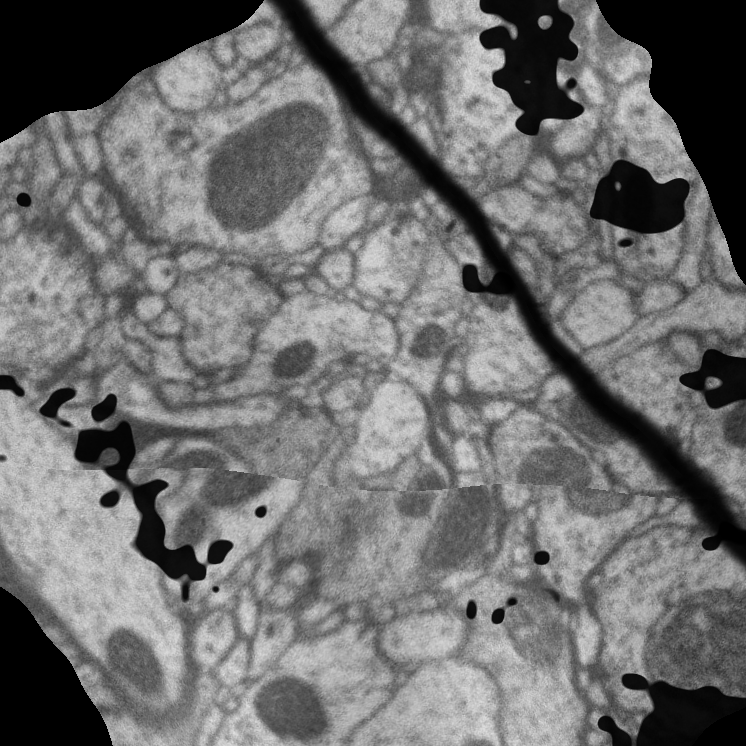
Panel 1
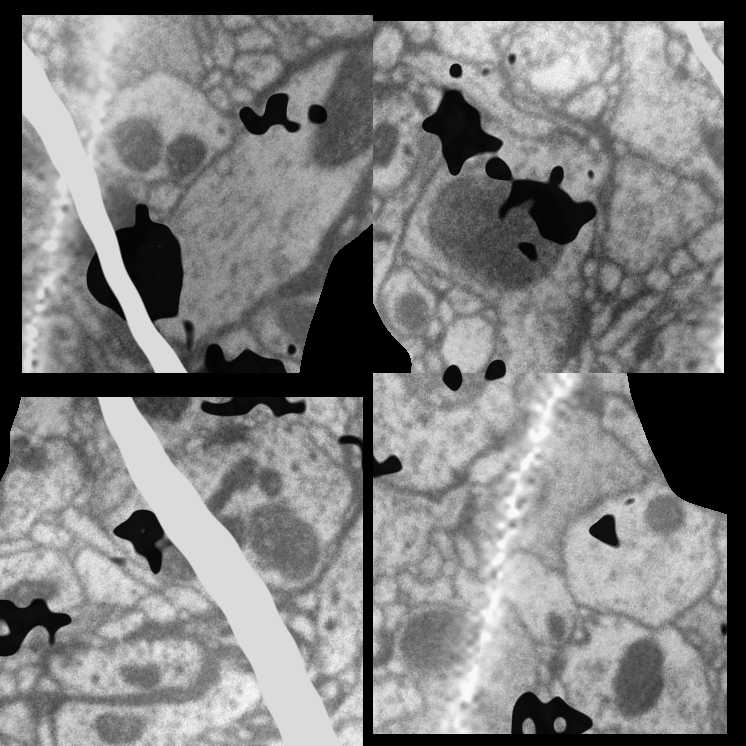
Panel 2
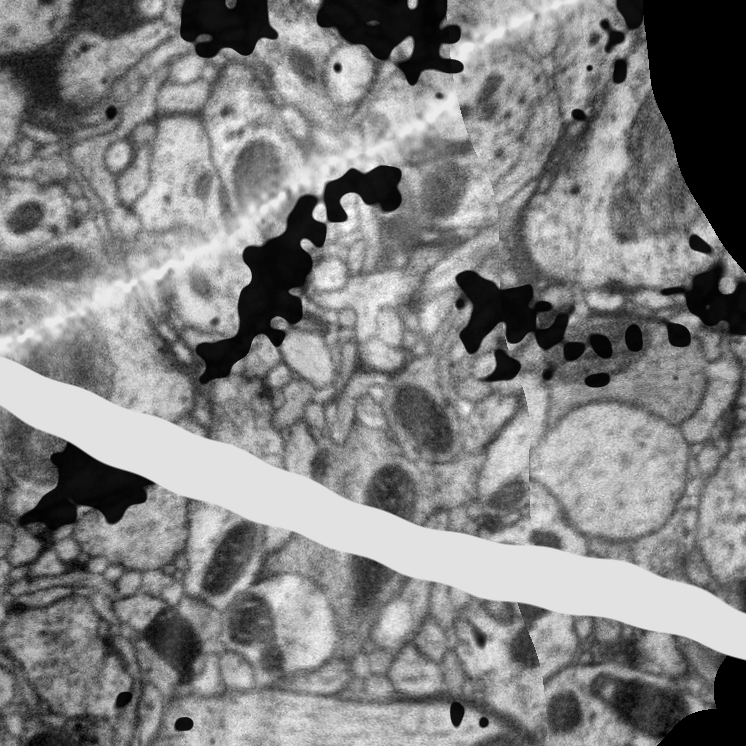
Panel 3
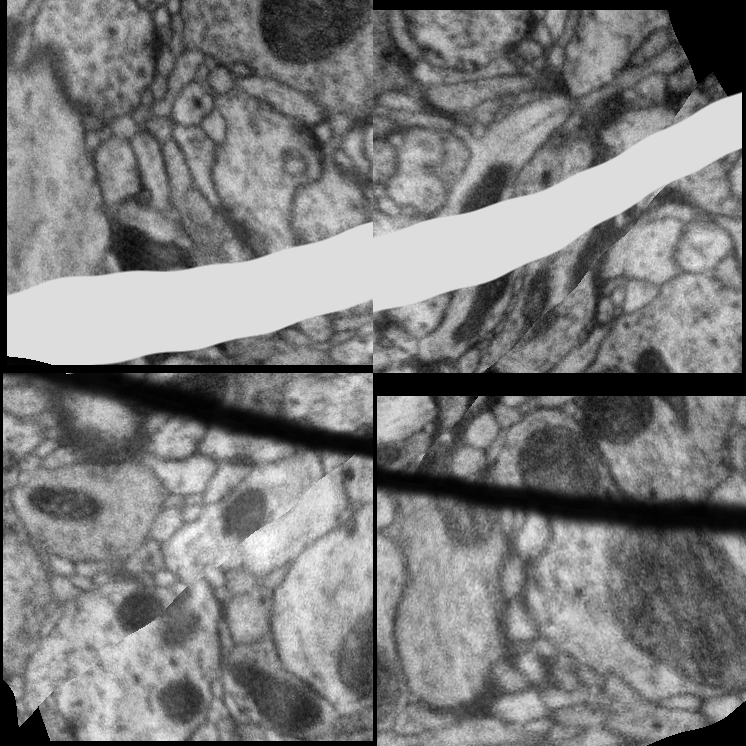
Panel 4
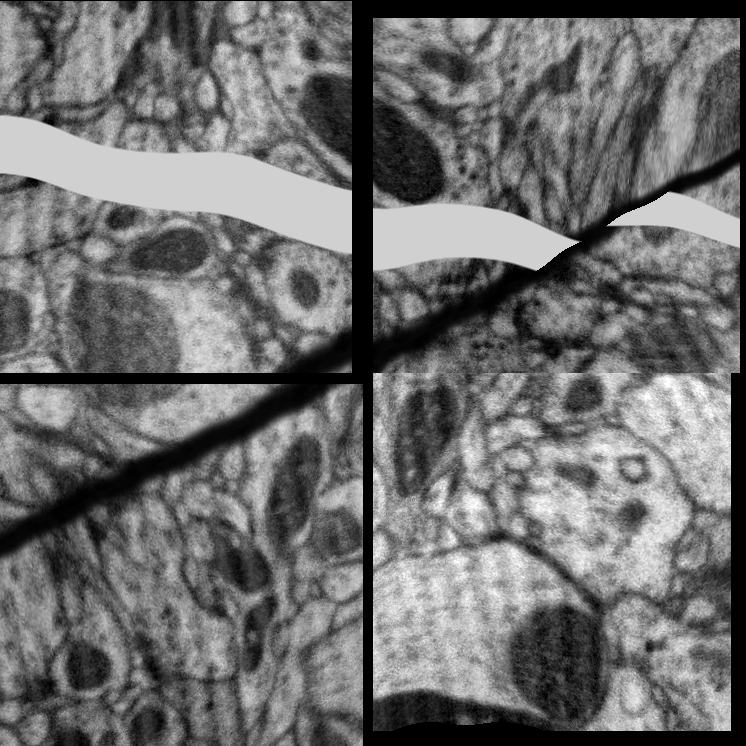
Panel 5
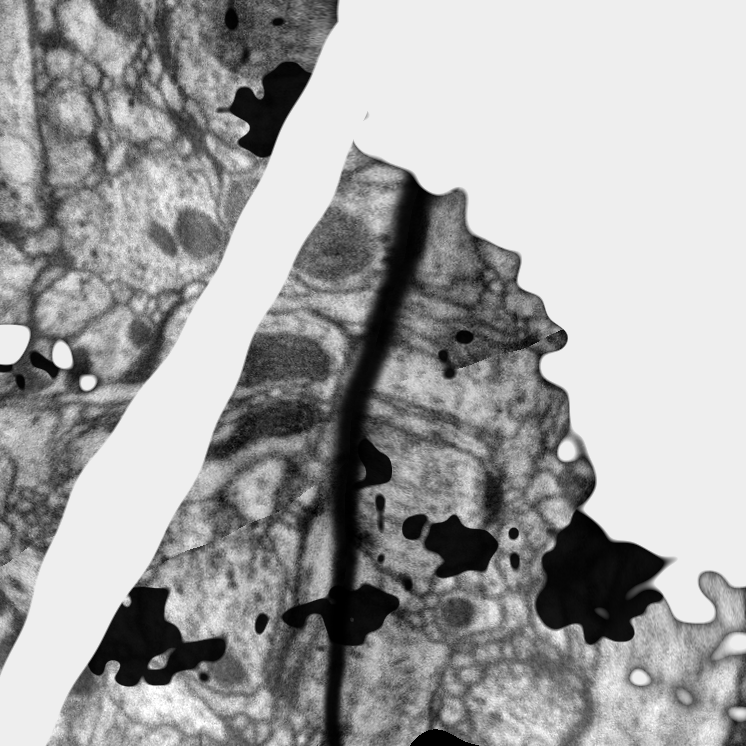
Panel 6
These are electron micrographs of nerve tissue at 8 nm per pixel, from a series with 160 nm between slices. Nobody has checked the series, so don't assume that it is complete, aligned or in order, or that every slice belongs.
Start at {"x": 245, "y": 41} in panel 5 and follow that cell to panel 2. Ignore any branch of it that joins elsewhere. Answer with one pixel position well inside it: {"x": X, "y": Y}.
{"x": 15, "y": 719}

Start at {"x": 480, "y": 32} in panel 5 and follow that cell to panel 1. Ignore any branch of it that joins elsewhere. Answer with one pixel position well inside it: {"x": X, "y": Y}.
{"x": 602, "y": 312}

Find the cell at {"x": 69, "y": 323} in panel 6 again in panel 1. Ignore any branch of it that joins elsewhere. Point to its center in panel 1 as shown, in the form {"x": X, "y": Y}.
{"x": 659, "y": 296}

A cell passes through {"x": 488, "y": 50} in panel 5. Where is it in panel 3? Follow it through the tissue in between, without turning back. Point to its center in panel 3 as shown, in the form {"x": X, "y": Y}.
{"x": 286, "y": 34}

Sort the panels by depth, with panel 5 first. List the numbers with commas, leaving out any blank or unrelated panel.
5, 3, 2, 1, 4, 6

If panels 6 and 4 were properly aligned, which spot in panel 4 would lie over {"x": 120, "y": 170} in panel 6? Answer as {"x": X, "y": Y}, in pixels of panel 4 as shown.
{"x": 715, "y": 422}

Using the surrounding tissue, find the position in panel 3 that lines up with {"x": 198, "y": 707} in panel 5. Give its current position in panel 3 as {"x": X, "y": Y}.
{"x": 97, "y": 745}

